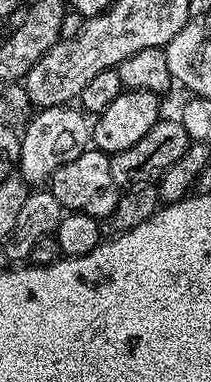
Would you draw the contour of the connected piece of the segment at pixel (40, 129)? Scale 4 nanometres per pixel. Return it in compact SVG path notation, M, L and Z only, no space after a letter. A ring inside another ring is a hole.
M77 107L44 108L31 115L21 133L21 142L17 165L20 175L27 184L42 186L49 181L52 173L60 170L60 166L64 166L64 162L72 162L72 158L80 158L80 154L84 154L91 147L92 124L87 113Z

